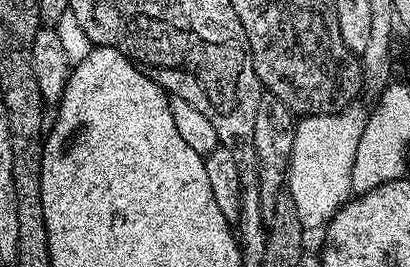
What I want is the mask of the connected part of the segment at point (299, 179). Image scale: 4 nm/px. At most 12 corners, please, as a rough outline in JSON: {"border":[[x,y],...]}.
{"border":[[366,111],[297,122],[286,194],[304,228],[348,202]]}

